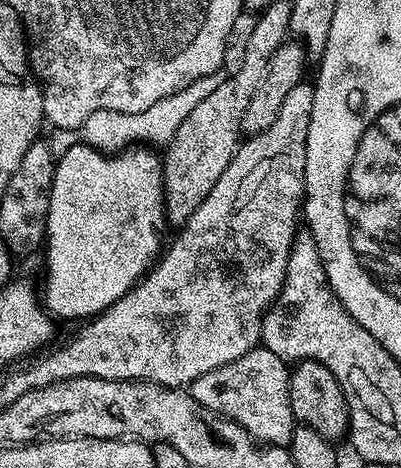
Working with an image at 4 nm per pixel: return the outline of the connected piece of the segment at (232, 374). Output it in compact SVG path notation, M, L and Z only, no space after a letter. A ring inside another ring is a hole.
M253 347L244 357L236 357L228 365L220 365L188 384L190 396L200 405L224 419L240 425L259 443L286 447L296 426L292 401L288 393L291 368L266 347Z

